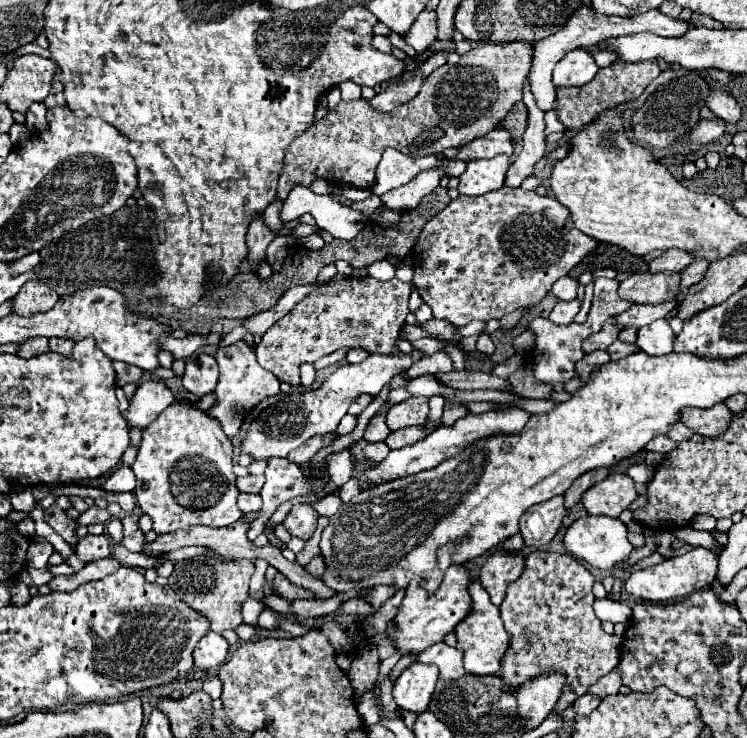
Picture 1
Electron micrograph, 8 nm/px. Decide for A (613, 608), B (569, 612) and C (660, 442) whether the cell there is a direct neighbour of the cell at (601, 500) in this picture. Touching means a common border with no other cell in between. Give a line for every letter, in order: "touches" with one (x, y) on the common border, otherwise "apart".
A: apart
B: apart
C: apart

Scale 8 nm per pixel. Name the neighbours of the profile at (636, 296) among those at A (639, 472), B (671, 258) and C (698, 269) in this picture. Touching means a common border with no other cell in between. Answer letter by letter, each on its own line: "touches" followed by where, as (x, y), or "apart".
A: apart
B: touches (663, 272)
C: touches (679, 283)

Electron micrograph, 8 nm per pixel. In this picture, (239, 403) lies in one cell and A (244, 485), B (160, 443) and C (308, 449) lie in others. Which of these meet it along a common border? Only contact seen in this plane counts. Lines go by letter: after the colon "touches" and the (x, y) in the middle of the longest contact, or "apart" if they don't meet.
A: apart
B: touches (220, 423)
C: apart

